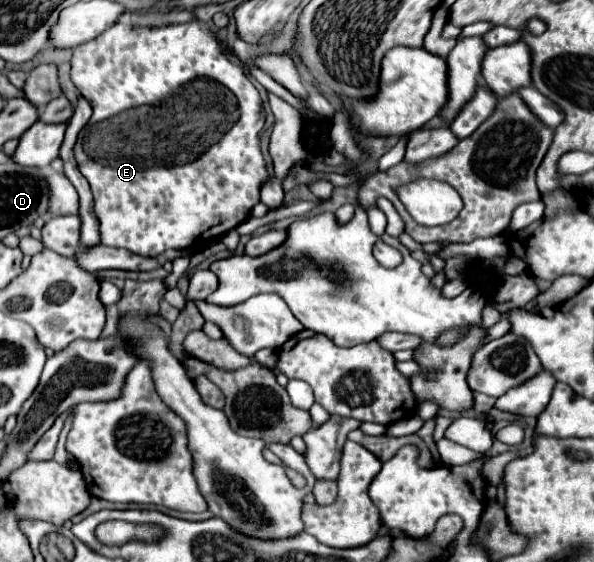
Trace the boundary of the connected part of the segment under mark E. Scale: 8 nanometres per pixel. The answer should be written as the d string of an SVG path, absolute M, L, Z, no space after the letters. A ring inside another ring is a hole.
M191 19L183 25L167 25L167 27L155 27L155 29L135 29L129 23L115 23L105 33L95 37L93 41L81 43L73 49L71 57L71 79L79 93L91 103L93 117L87 123L87 127L81 131L81 145L77 141L75 145L75 159L81 175L89 181L93 199L95 199L95 213L101 221L101 243L107 247L119 247L129 249L131 253L143 255L143 257L157 257L167 249L185 249L185 247L201 247L207 245L211 239L221 239L227 231L235 229L239 223L243 223L249 215L249 211L259 203L259 191L261 185L269 179L265 159L261 155L259 147L259 131L265 125L265 109L263 99L255 85L249 81L245 71L227 59L225 49L219 41L219 37L205 29L199 19ZM209 77L229 91L199 91L199 83L195 79Z

